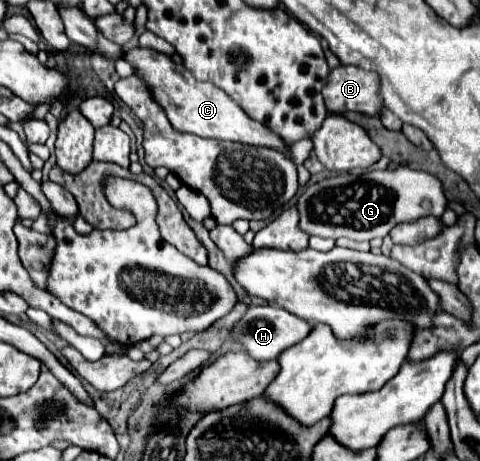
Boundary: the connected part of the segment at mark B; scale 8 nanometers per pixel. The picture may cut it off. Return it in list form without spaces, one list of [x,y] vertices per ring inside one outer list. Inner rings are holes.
[[[338,66],[330,70],[324,102],[330,114],[360,112],[378,118],[382,112],[380,78],[358,66]]]

